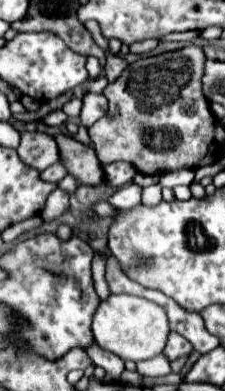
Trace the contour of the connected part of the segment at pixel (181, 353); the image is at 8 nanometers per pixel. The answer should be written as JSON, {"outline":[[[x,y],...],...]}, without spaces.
{"outline":[[[170,331],[170,335],[168,335],[168,343],[166,343],[166,347],[164,347],[164,353],[166,353],[166,357],[168,357],[170,361],[174,361],[174,359],[178,359],[178,357],[186,357],[186,355],[190,355],[192,349],[194,349],[192,343],[188,343],[180,333]]]}

